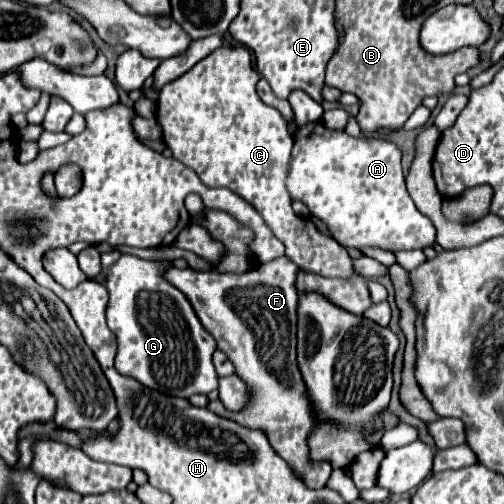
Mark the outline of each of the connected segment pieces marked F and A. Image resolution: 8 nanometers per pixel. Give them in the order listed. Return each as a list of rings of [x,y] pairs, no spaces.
[[[283,256],[243,274],[171,268],[165,278],[189,298],[201,324],[213,334],[217,348],[229,356],[237,376],[247,386],[247,402],[243,412],[231,412],[219,400],[209,402],[207,408],[217,416],[263,430],[273,450],[301,476],[301,480],[309,488],[321,488],[331,476],[333,468],[327,460],[311,460],[309,436],[323,424],[329,424],[329,420],[321,420],[315,414],[297,366],[297,272],[299,268]]]
[[[265,78],[259,80],[257,92],[259,92],[261,100],[267,100],[269,106],[277,108],[277,110],[283,114],[283,118],[287,120],[287,124],[293,128],[293,140],[295,140],[295,144],[293,144],[293,152],[291,152],[291,160],[289,160],[289,172],[287,172],[287,180],[285,180],[287,190],[289,190],[289,194],[291,194],[291,200],[303,202],[303,204],[309,208],[309,214],[311,214],[313,218],[319,218],[319,220],[327,226],[329,234],[331,234],[341,246],[345,246],[345,248],[369,248],[369,246],[373,246],[373,248],[389,250],[389,252],[401,252],[401,250],[423,250],[423,248],[429,248],[429,246],[435,244],[437,230],[433,228],[433,222],[431,222],[427,216],[423,216],[423,214],[415,208],[415,204],[413,204],[413,200],[411,200],[411,196],[409,196],[409,192],[407,192],[407,188],[405,188],[405,180],[403,180],[401,150],[399,150],[393,142],[387,142],[387,140],[381,140],[381,138],[355,138],[355,136],[349,136],[345,130],[329,130],[329,128],[327,128],[323,122],[319,122],[319,120],[313,122],[313,124],[303,124],[303,126],[299,126],[299,124],[295,122],[295,116],[293,116],[293,110],[291,110],[291,106],[289,106],[289,102],[287,102],[287,100],[277,100],[277,96],[271,92],[271,88],[269,88],[269,84],[267,84]]]

